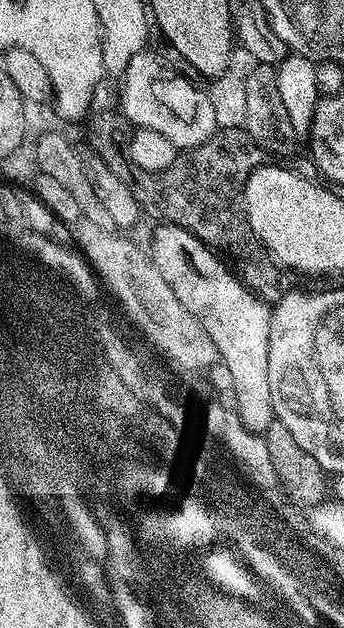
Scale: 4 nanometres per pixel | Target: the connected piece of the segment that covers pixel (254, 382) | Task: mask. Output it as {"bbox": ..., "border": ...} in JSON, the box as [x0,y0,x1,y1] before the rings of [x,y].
{"bbox":[148,223,276,434],"border":[[[162,223],[159,226],[148,244],[150,256],[160,267],[164,279],[168,279],[172,291],[176,291],[176,299],[192,311],[215,340],[220,360],[233,372],[236,382],[233,393],[241,394],[242,413],[251,432],[265,434],[276,419],[276,398],[270,386],[268,365],[271,306],[247,289],[231,266],[196,235],[179,225]]]}

